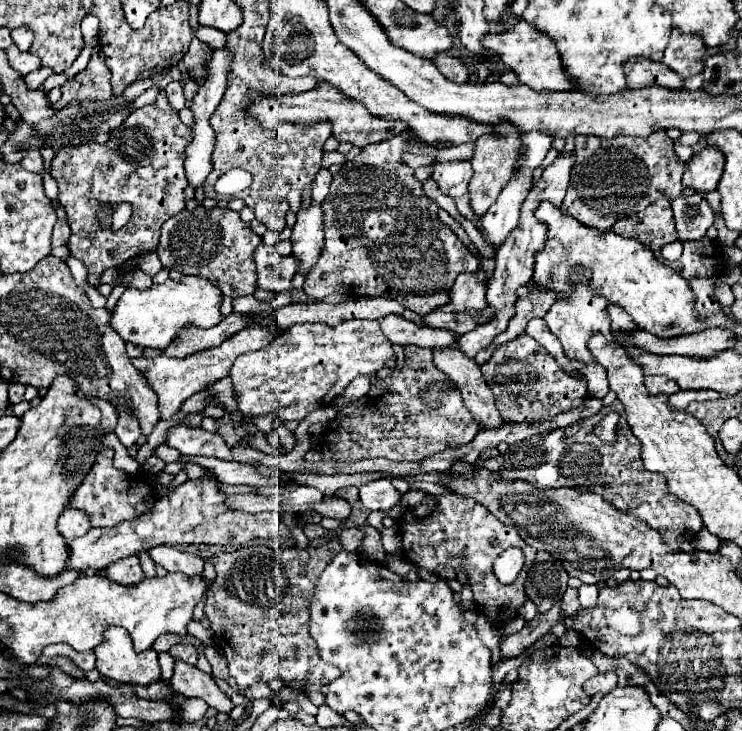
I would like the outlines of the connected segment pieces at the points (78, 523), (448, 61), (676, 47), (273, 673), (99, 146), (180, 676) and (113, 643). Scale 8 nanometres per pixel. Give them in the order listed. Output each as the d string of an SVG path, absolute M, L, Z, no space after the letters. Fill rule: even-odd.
M67 509L63 511L63 515L59 517L59 531L63 537L67 539L75 539L85 535L91 529L89 523L89 515L85 515L85 511L77 511L77 509Z
M437 55L433 59L433 63L437 65L437 69L455 83L467 83L469 81L469 71L467 65L461 63L461 59L457 59L455 55Z
M673 31L661 61L667 67L671 67L679 77L687 79L691 75L701 73L703 59L707 59L707 57L709 57L709 51L707 51L707 47L703 47L703 43L699 43L697 35L695 37L679 35L679 31Z
M333 541L333 555L331 549L321 547L277 547L271 549L267 545L251 545L241 547L229 553L219 553L211 561L215 565L217 577L207 591L205 601L205 617L211 621L211 629L215 633L215 647L227 657L229 675L237 681L241 689L253 683L269 683L275 677L281 677L287 685L291 681L301 683L329 683L331 679L339 677L341 671L329 663L323 663L315 651L315 641L307 631L307 603L311 601L311 591L323 571L323 567L341 551L339 541Z
M161 89L157 95L157 101L133 111L115 131L109 133L107 143L87 143L79 147L65 147L59 151L51 163L51 175L55 177L59 185L59 201L63 203L67 215L69 215L69 227L71 227L71 239L69 239L69 249L71 255L81 259L85 267L91 267L87 281L97 287L99 277L105 269L119 267L127 259L135 255L143 255L147 251L153 251L159 243L161 235L161 225L171 219L173 215L181 213L185 209L185 199L183 199L183 189L189 185L183 169L183 147L191 139L191 129L183 125L179 119L177 111L171 107L171 103L165 97L165 91ZM129 201L133 205L133 215L125 227L119 231L111 229L101 229L99 223L95 223L97 209L101 203L123 203Z
M175 661L173 677L169 679L169 685L173 687L173 691L185 697L201 697L207 705L215 707L221 713L229 713L233 709L231 699L217 687L211 675L183 661Z
M107 627L103 643L99 643L93 651L97 655L95 667L103 677L139 685L149 685L161 679L157 653L153 649L137 653L123 627Z

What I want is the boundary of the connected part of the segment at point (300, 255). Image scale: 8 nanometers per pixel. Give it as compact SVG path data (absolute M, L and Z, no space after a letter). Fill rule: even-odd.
M311 205L307 209L299 209L297 223L293 227L291 243L293 243L293 257L299 263L297 273L307 275L311 267L319 261L323 251L323 213L319 205Z

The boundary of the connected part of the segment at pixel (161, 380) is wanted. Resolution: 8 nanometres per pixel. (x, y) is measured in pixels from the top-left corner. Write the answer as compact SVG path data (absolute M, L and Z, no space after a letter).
M251 325L251 327L245 327L239 333L231 335L229 339L225 339L219 347L203 349L203 351L197 351L197 353L183 357L183 359L161 355L153 359L147 359L147 357L132 358L131 362L134 367L137 367L138 371L145 373L146 381L150 383L148 385L156 393L157 409L161 413L161 419L171 419L179 411L179 407L185 399L189 399L193 393L203 391L205 387L211 387L215 381L223 379L225 375L229 375L233 361L241 353L265 347L275 337L275 333L279 333L279 331L281 331L279 327L265 329L265 327L259 327L259 325Z

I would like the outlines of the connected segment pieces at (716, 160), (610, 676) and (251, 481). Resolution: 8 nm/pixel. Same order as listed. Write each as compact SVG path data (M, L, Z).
M705 147L687 161L681 181L687 187L693 187L697 193L707 195L715 191L721 173L723 173L723 155L711 151L711 147Z
M599 673L593 679L585 683L585 693L595 695L595 693L607 693L617 687L617 675L615 673Z
M181 457L181 463L197 463L203 469L211 471L221 483L231 485L251 485L251 487L265 487L267 479L263 479L259 473L251 471L249 465L239 461L223 461L217 457Z

